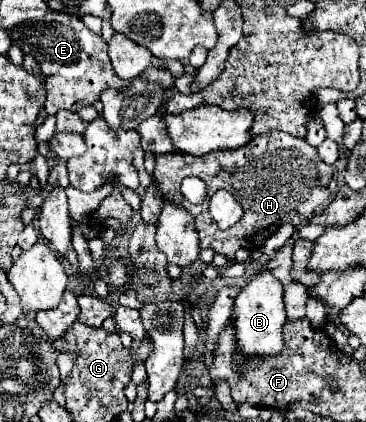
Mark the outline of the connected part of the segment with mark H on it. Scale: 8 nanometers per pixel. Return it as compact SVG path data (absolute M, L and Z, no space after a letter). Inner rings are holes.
M274 130L272 134L260 134L238 150L218 150L204 156L158 154L154 170L166 202L184 206L194 216L194 226L200 236L200 248L212 248L214 252L224 254L230 264L234 262L234 254L240 248L246 248L250 252L260 250L282 224L300 228L308 224L316 214L324 212L324 204L328 204L330 198L328 182L332 174L332 166L320 160L314 146L310 146L304 138L296 138L280 130ZM186 176L198 176L206 182L208 196L202 204L190 204L188 200L182 202L184 196L180 194L180 182ZM222 188L228 190L244 208L242 220L238 220L228 230L220 230L208 214L210 196Z

